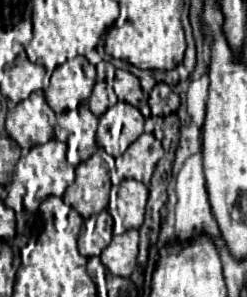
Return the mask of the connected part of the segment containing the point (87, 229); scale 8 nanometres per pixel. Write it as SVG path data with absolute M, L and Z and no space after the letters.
M106 210L101 211L101 213L105 213L105 215L101 215L99 219L111 219L111 221L95 221L95 223L87 223L87 221L85 221L85 227L83 227L80 235L77 235L77 238L79 236L79 253L86 258L99 255L99 253L111 243L113 235L113 217L111 217Z

